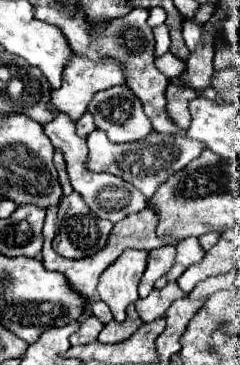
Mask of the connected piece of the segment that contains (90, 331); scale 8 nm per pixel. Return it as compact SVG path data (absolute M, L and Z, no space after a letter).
M91 315L85 321L81 321L81 329L77 333L73 333L69 337L69 341L71 341L71 345L93 343L93 341L97 341L97 335L101 333L101 329L103 329L103 323L95 315Z

